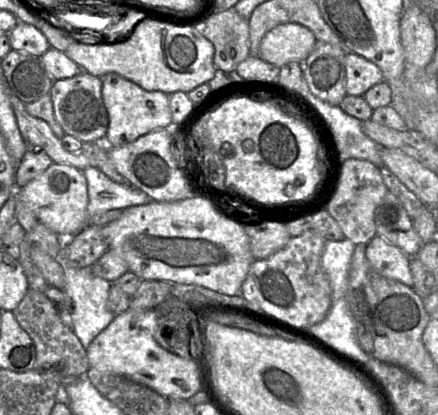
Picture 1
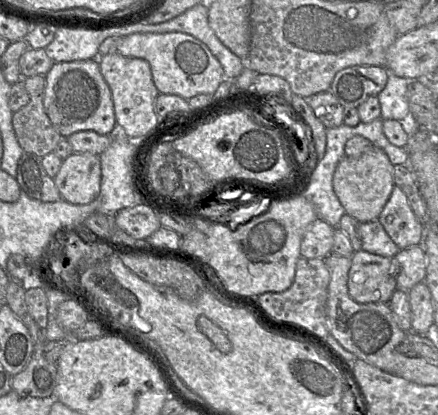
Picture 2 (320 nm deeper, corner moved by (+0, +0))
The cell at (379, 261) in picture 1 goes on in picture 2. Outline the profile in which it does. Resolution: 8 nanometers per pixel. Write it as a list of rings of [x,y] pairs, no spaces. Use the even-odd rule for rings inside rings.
[[[363,250],[351,256],[348,293],[357,303],[388,303],[397,289],[393,258]]]

